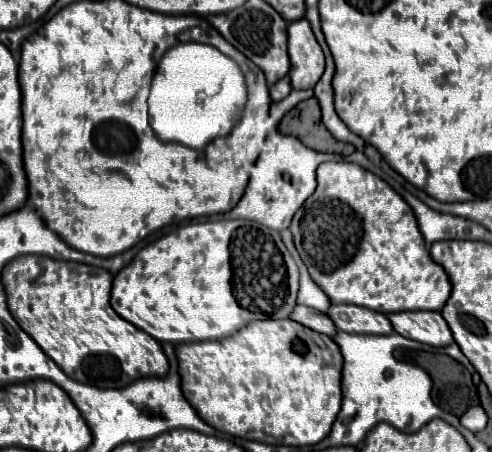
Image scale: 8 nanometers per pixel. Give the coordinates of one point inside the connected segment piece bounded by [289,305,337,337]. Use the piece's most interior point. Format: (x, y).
(314, 320)

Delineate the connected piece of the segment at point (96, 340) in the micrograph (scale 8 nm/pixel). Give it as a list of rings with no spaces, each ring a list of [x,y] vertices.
[[[23,255],[9,261],[1,273],[1,281],[7,293],[7,305],[13,319],[19,327],[41,347],[41,351],[57,363],[57,367],[71,379],[97,385],[97,387],[125,387],[141,377],[165,377],[169,371],[167,357],[161,351],[161,345],[129,321],[121,319],[109,307],[109,293],[113,275],[107,269],[73,263],[73,261],[55,261],[41,255]]]

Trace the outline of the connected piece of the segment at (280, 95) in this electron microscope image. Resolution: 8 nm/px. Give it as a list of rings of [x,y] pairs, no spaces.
[[[289,77],[277,81],[275,85],[269,87],[269,95],[271,95],[271,101],[281,101],[285,99],[287,95],[291,93],[291,85],[289,85]]]

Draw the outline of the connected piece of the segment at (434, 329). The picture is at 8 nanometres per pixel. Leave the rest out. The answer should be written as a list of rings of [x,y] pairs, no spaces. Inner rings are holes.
[[[399,311],[387,317],[399,335],[413,341],[433,347],[447,347],[453,343],[449,327],[437,311]]]

